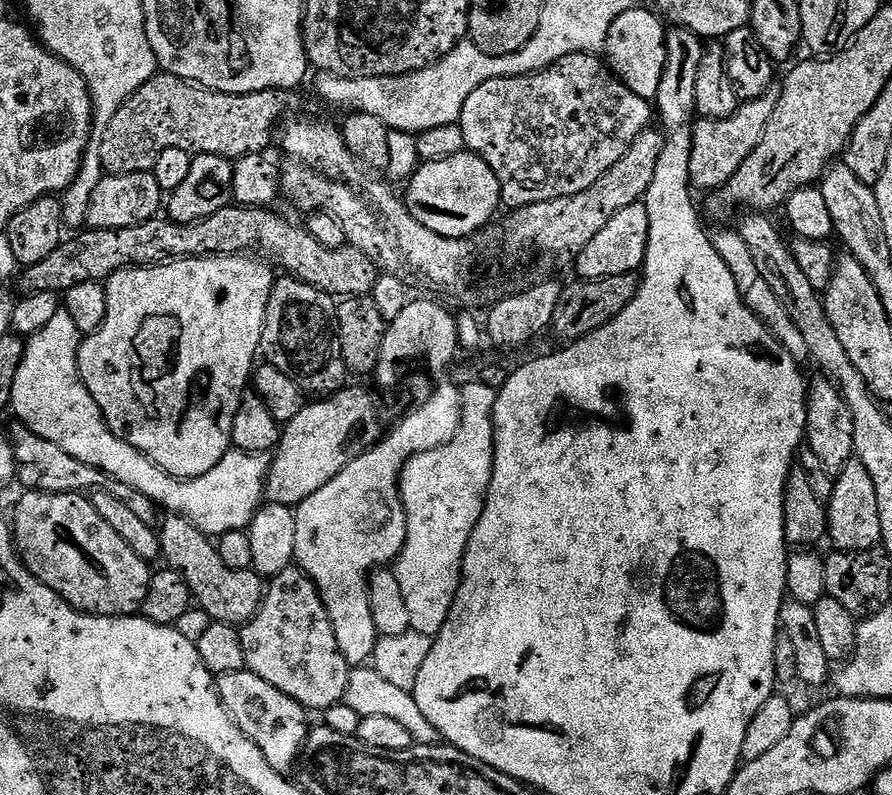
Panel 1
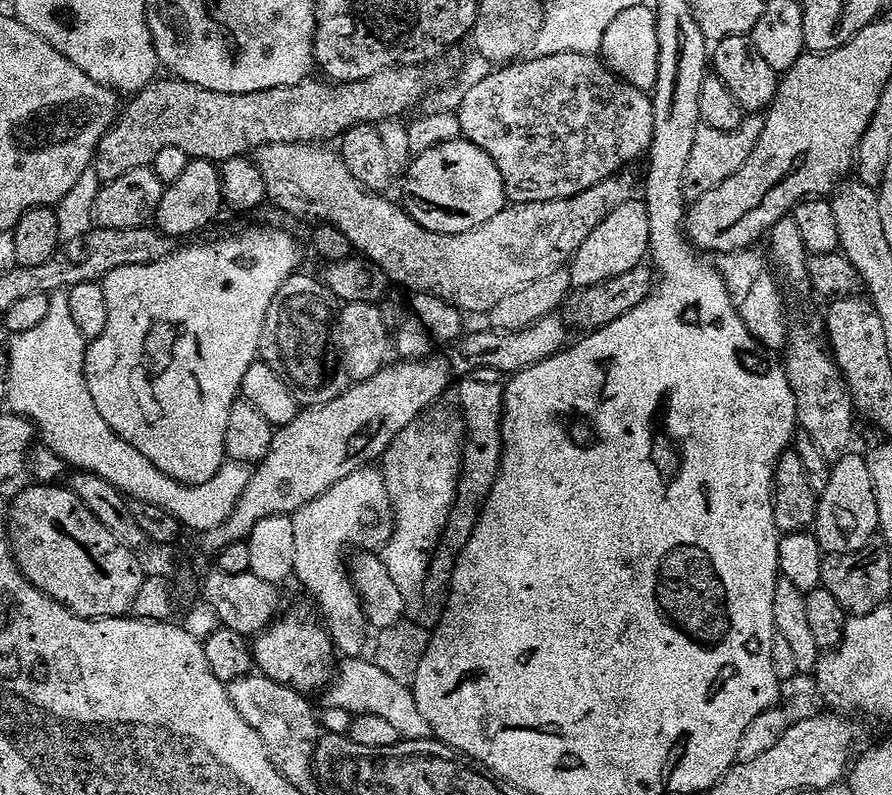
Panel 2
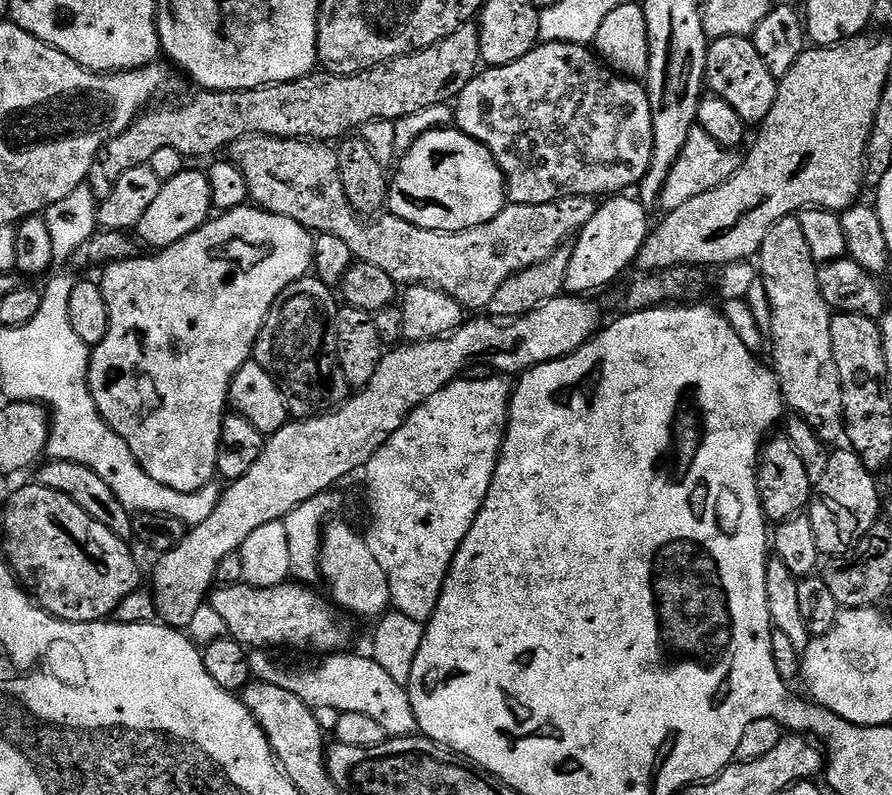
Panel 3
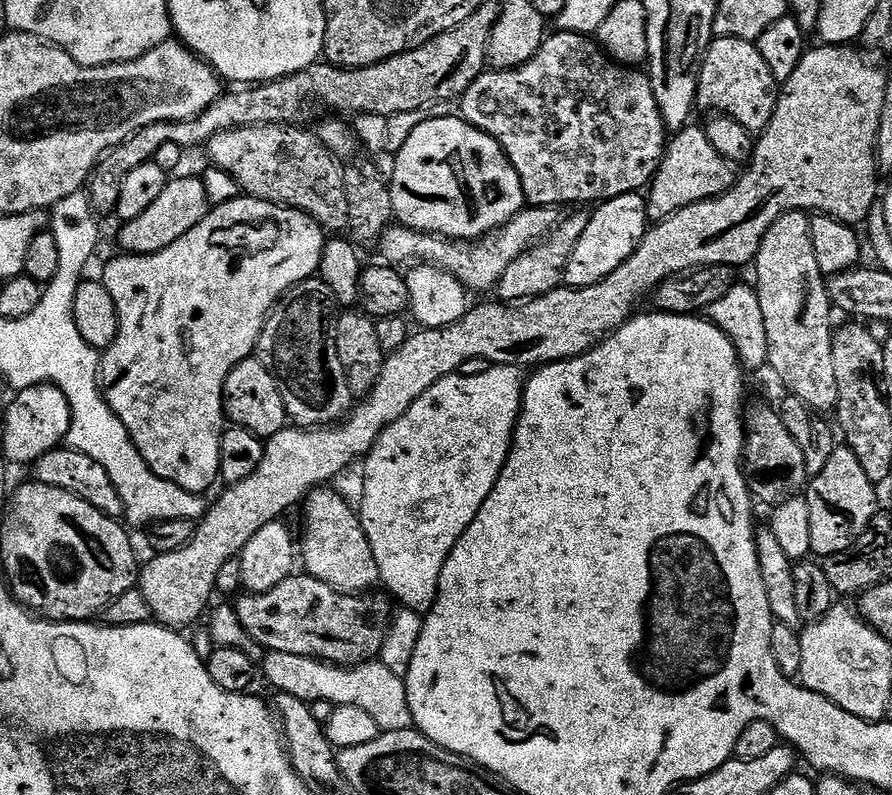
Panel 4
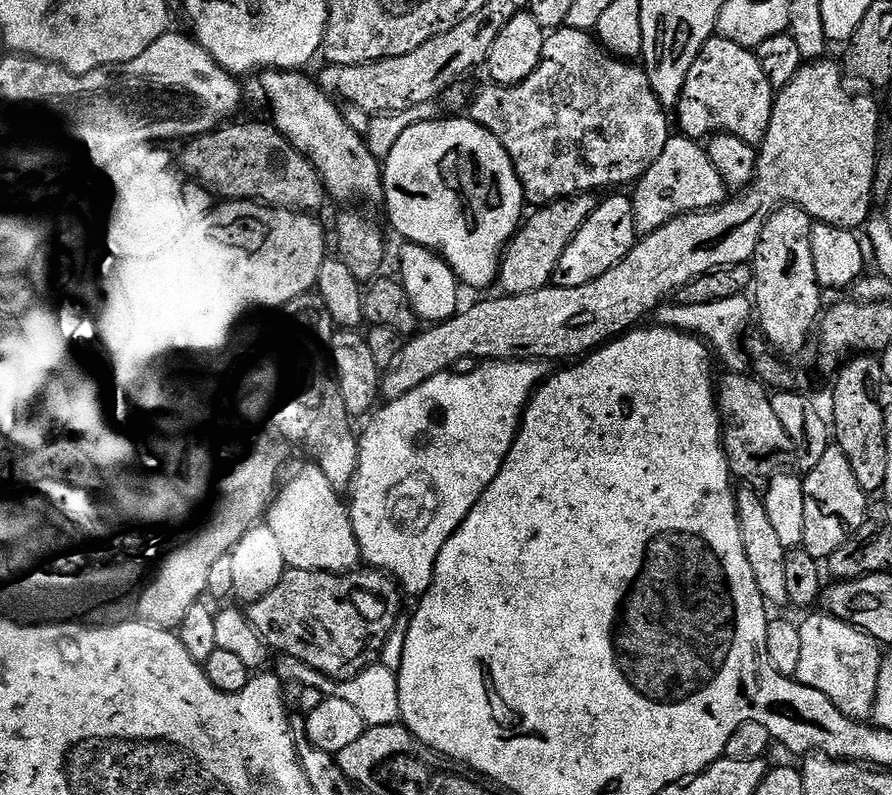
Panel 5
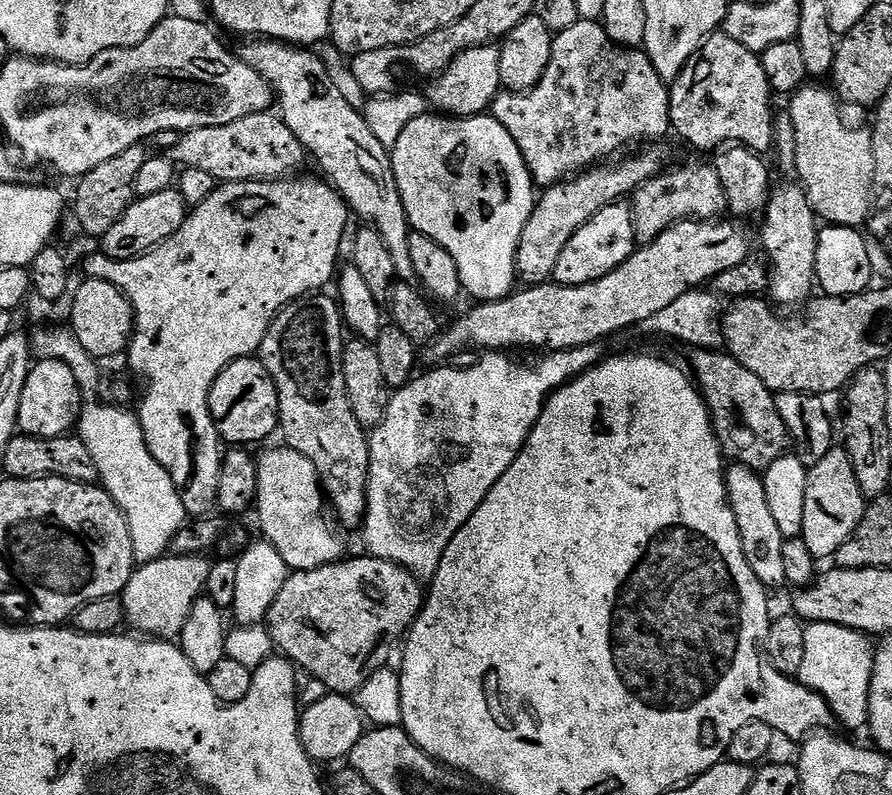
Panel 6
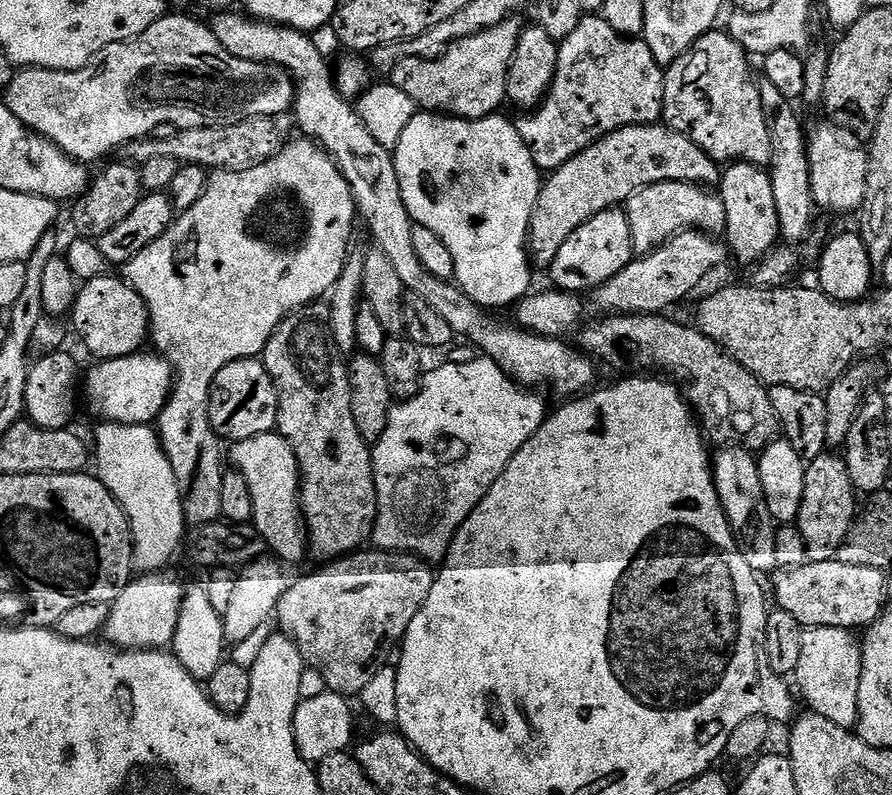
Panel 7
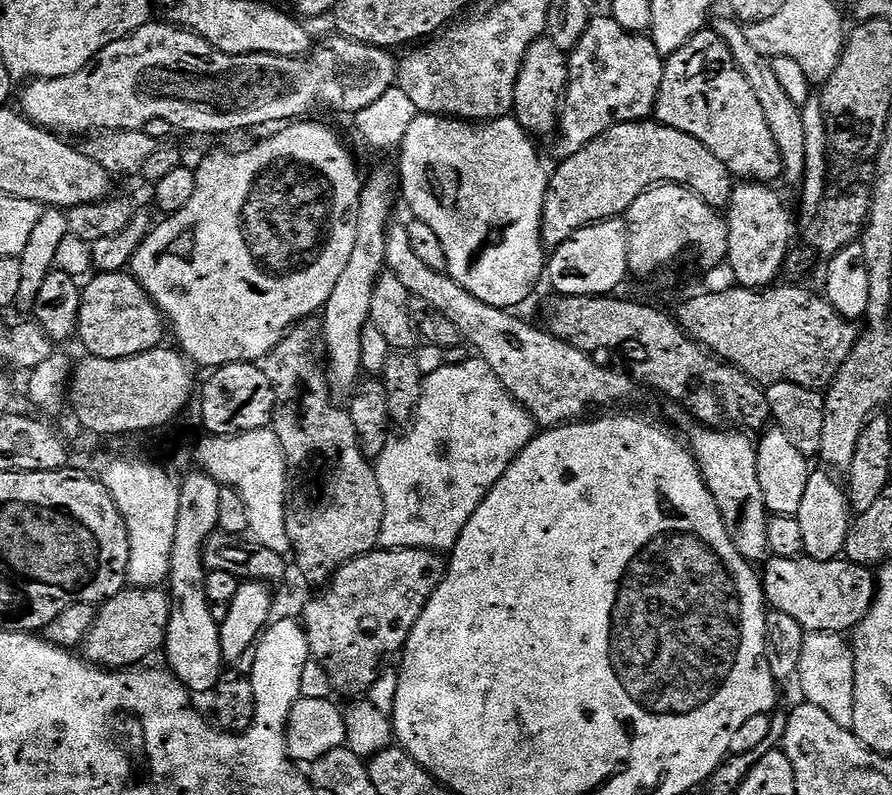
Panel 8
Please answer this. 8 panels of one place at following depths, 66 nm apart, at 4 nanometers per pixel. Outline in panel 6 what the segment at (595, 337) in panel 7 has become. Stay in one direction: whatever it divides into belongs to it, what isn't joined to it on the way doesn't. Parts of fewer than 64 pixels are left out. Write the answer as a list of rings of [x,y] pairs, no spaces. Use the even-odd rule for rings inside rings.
[[[697,348],[691,354],[691,371],[694,373],[700,395],[704,398],[704,405],[712,416],[712,428],[716,432],[716,439],[720,441],[721,453],[729,461],[757,470],[768,468],[777,458],[785,455],[790,448],[786,422],[782,422],[775,395],[762,382],[762,378],[758,378],[758,374],[750,374],[750,370],[746,370],[746,366],[742,366],[742,362],[738,362],[727,351]]]

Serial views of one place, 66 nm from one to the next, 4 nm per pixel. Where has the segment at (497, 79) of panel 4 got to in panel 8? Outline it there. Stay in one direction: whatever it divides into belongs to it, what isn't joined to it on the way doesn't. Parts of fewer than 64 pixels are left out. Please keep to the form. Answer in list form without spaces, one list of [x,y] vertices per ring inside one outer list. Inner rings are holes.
[[[610,14],[593,15],[588,21],[586,32],[582,38],[578,38],[578,46],[567,53],[567,58],[568,86],[562,97],[558,113],[558,135],[555,137],[557,157],[572,156],[582,150],[586,142],[598,138],[598,134],[606,134],[606,130],[619,124],[649,119],[655,113],[665,57],[661,56],[658,46],[654,46],[651,35],[622,30],[622,26],[618,26]]]

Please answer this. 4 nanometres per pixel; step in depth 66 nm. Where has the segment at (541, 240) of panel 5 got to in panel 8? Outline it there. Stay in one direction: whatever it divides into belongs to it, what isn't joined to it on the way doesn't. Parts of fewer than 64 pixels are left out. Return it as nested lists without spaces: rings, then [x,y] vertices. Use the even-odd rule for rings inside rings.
[[[651,119],[614,126],[606,130],[606,134],[598,134],[598,138],[586,142],[586,146],[582,146],[582,150],[578,150],[574,155],[563,157],[559,163],[556,173],[553,171],[548,177],[540,223],[540,239],[549,249],[557,248],[559,244],[566,242],[566,238],[570,238],[570,234],[585,228],[587,224],[623,217],[634,198],[655,185],[683,184],[717,210],[727,209],[734,187],[734,177],[730,169],[716,155],[710,154],[710,150],[706,150],[706,146],[702,146],[698,138],[690,138],[690,134],[682,134],[682,130],[674,130]]]

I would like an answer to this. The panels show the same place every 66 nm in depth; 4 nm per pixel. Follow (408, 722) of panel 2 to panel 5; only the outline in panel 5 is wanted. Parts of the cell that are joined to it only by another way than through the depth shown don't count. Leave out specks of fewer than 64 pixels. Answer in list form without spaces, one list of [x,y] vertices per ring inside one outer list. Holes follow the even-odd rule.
[[[280,656],[277,659],[275,675],[286,684],[298,683],[298,686],[317,689],[324,693],[325,697],[334,696],[355,706],[361,714],[365,725],[376,727],[378,725],[390,725],[400,720],[401,698],[400,687],[397,684],[397,673],[386,669],[385,666],[372,665],[363,671],[362,674],[350,680],[331,680],[320,672],[314,670],[305,663],[289,656]]]

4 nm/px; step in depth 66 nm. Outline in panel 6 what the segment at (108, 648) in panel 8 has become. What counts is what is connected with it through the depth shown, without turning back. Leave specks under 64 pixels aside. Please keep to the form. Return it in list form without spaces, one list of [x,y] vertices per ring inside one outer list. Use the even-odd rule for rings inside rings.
[[[165,554],[149,564],[139,565],[122,593],[127,627],[137,628],[132,630],[148,638],[175,641],[186,626],[186,618],[190,618],[190,610],[204,592],[204,583],[212,569],[212,564],[206,561],[204,556]]]

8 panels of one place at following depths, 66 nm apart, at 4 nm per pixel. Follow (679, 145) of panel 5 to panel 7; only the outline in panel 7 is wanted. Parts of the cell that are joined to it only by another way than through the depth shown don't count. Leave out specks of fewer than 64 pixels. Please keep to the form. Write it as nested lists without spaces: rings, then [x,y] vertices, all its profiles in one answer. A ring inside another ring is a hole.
[[[667,180],[661,184],[648,184],[635,192],[626,205],[630,222],[632,251],[636,254],[661,248],[679,232],[699,230],[705,234],[720,234],[726,226],[726,206],[715,191],[698,184]]]

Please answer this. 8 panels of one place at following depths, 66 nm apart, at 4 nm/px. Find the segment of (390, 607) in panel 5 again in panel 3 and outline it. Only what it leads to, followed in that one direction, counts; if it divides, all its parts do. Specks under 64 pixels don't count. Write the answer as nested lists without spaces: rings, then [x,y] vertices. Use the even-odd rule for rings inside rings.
[[[285,582],[273,588],[246,583],[225,584],[211,593],[210,604],[228,627],[227,635],[249,650],[272,650],[274,646],[297,644],[321,654],[339,653],[349,647],[352,632],[340,624],[337,605],[327,595],[319,596],[316,590],[299,582]]]

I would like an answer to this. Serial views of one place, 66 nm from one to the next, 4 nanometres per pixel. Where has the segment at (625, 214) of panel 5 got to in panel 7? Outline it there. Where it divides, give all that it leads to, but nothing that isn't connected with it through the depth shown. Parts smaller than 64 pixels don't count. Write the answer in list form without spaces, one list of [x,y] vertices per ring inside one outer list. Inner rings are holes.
[[[611,208],[578,226],[578,230],[574,230],[574,234],[562,242],[562,250],[558,250],[558,258],[554,258],[550,275],[559,291],[588,294],[610,282],[610,278],[614,278],[614,274],[618,274],[618,270],[622,270],[633,259],[627,211]]]

